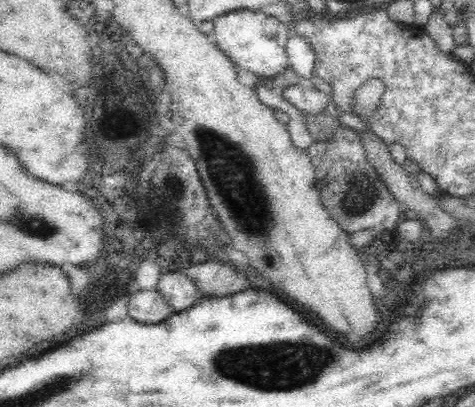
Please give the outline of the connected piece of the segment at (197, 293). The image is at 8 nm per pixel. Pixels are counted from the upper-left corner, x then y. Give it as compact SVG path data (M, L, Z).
M181 272L163 274L157 286L157 291L161 293L167 305L177 313L192 308L195 302L197 302L201 296L204 296L199 289L199 285Z

